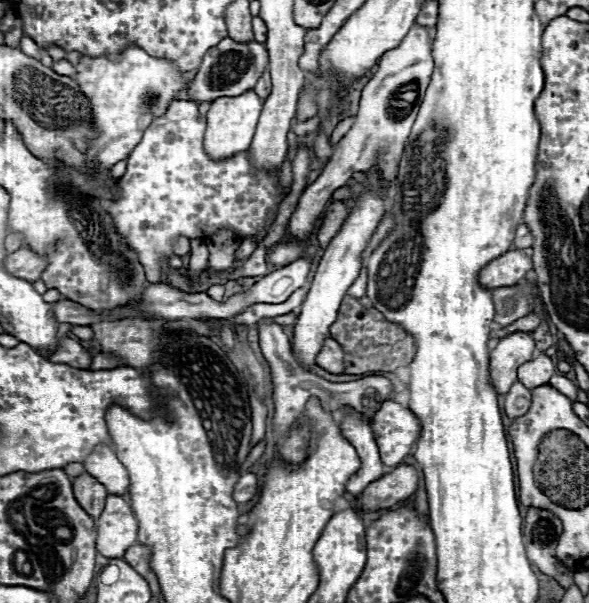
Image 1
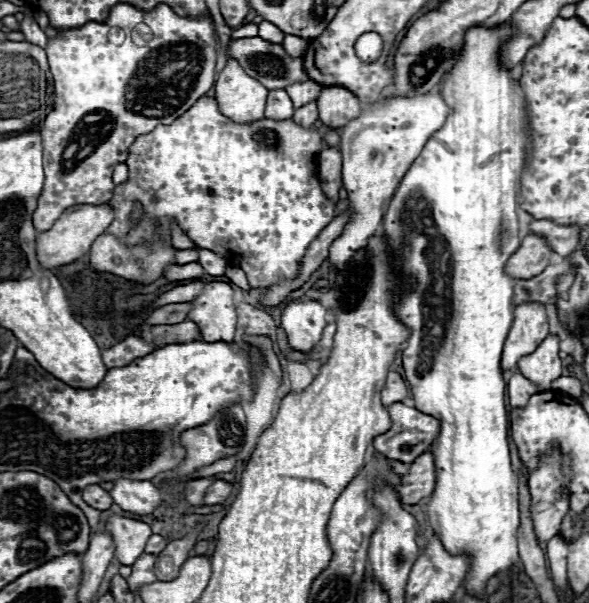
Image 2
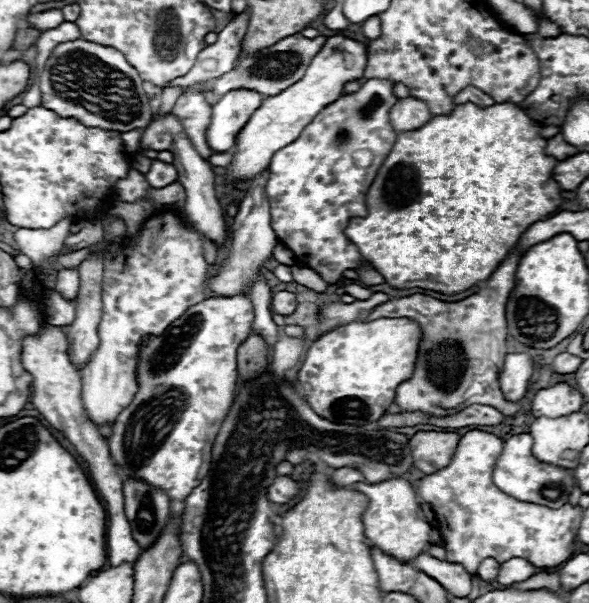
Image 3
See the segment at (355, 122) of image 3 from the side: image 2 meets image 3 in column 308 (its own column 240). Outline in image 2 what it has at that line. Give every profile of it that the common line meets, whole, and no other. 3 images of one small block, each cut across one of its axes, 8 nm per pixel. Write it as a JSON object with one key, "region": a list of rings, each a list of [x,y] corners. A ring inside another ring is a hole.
{"region":[[[202,96],[190,110],[186,110],[178,120],[174,120],[174,124],[160,124],[158,128],[154,128],[152,132],[148,132],[146,136],[138,136],[138,140],[134,140],[134,144],[130,146],[130,154],[128,154],[128,180],[124,184],[118,184],[116,190],[114,190],[114,196],[110,200],[110,206],[114,208],[116,212],[116,218],[114,222],[108,226],[106,234],[116,234],[122,242],[126,244],[140,244],[140,242],[148,242],[152,240],[152,222],[148,220],[150,218],[158,218],[162,228],[168,228],[168,220],[176,220],[178,226],[188,234],[188,238],[202,250],[212,250],[214,254],[218,256],[224,256],[226,260],[240,260],[242,256],[242,270],[248,274],[248,282],[252,288],[268,288],[268,286],[274,286],[278,282],[284,282],[284,280],[294,280],[298,278],[300,274],[300,262],[310,246],[312,240],[318,238],[318,234],[322,232],[322,228],[326,228],[326,224],[330,224],[330,220],[334,218],[334,202],[322,192],[320,188],[320,180],[316,178],[316,154],[320,152],[322,148],[322,138],[316,130],[310,130],[310,128],[304,128],[304,126],[298,126],[292,118],[286,118],[286,120],[270,120],[270,118],[262,118],[262,120],[256,120],[256,122],[250,122],[250,124],[238,124],[238,122],[232,122],[230,118],[226,118],[220,108],[218,108],[218,102],[216,98],[212,96]],[[134,202],[140,202],[144,206],[144,220],[132,228],[130,224],[130,212],[134,208]]]}

